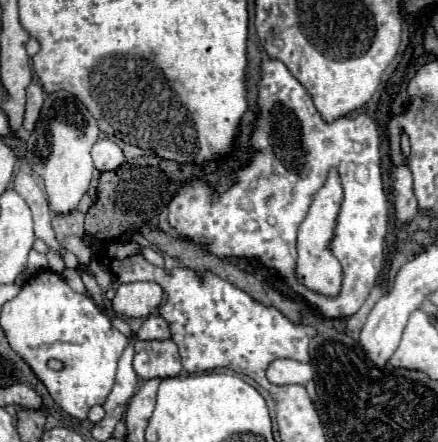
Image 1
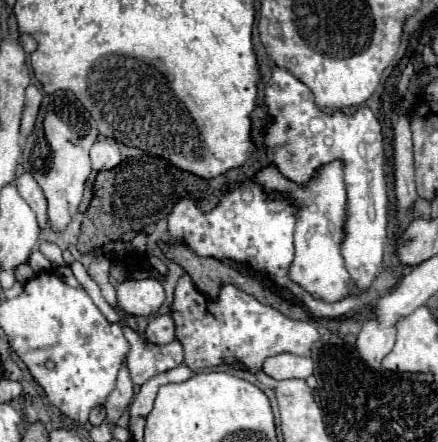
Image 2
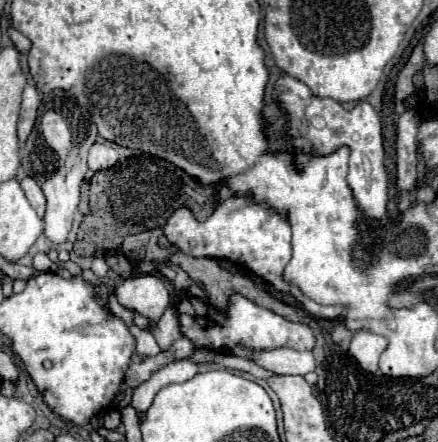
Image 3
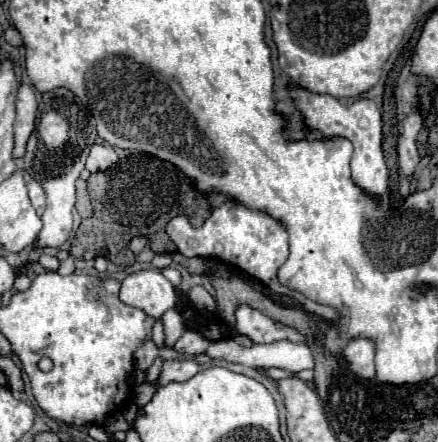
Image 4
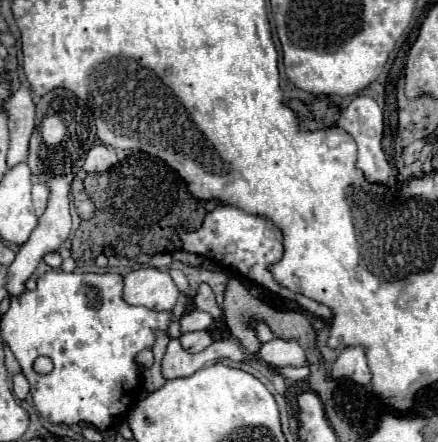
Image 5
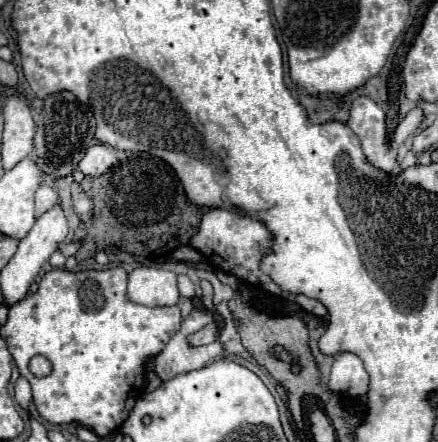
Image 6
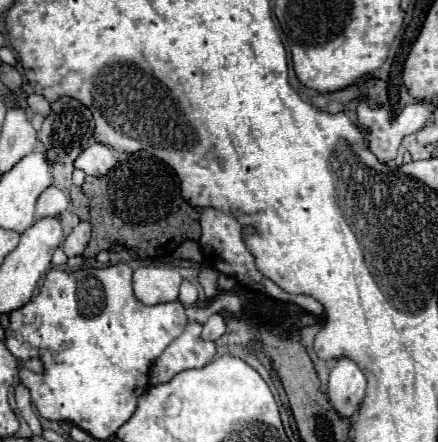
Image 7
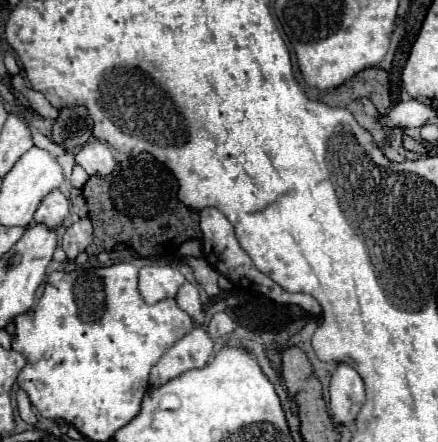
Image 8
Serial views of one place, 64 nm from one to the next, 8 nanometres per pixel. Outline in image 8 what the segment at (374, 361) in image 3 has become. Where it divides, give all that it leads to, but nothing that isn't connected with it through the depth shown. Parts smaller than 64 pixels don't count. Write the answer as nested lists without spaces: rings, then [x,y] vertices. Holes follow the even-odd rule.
[[[338,364],[330,380],[330,408],[334,420],[342,426],[352,424],[362,404],[364,404],[364,382],[360,374],[348,364]]]

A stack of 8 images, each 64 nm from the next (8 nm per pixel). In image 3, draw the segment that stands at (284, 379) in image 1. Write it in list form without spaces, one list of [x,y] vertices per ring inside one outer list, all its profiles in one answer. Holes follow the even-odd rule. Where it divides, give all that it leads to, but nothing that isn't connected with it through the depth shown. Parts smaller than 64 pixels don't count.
[[[274,348],[274,350],[254,350],[252,362],[258,366],[272,370],[276,374],[292,374],[304,376],[314,370],[314,356],[310,350],[294,350],[294,348]]]

